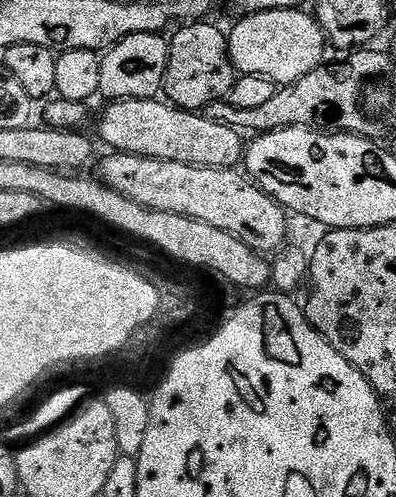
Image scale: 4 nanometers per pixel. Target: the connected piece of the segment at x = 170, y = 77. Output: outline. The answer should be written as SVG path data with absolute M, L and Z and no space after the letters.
M196 21L184 26L174 37L171 36L168 51L167 76L164 79L163 92L173 106L185 111L199 112L212 103L225 100L232 92L237 80L235 67L229 57L227 34L208 21Z

